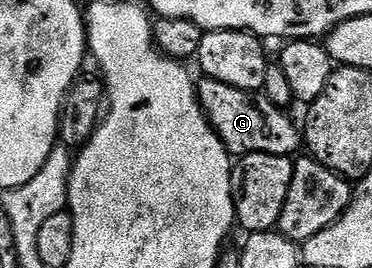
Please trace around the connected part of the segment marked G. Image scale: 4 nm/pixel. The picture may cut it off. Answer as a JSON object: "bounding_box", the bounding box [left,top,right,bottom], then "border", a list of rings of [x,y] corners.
{"bounding_box":[196,77,302,157],"border":[[[204,77],[197,82],[196,98],[199,100],[200,108],[204,111],[205,118],[214,129],[214,133],[222,141],[229,155],[239,157],[250,153],[274,153],[275,155],[295,156],[296,150],[302,147],[302,131],[294,120],[288,116],[289,112],[275,105],[262,93],[253,93],[234,89],[234,85],[222,85],[222,81]]]}

